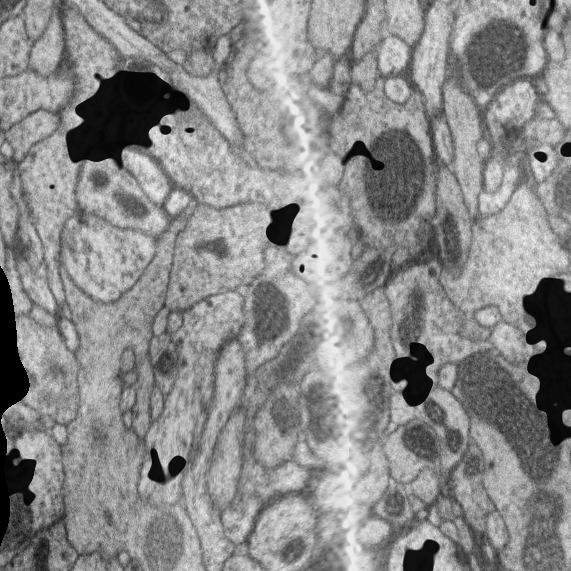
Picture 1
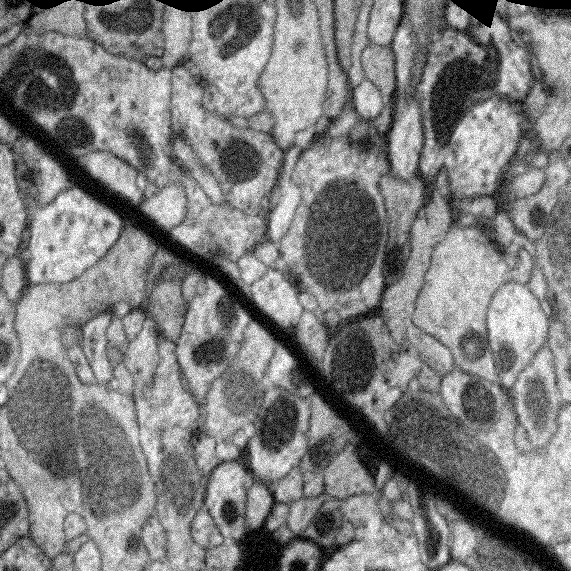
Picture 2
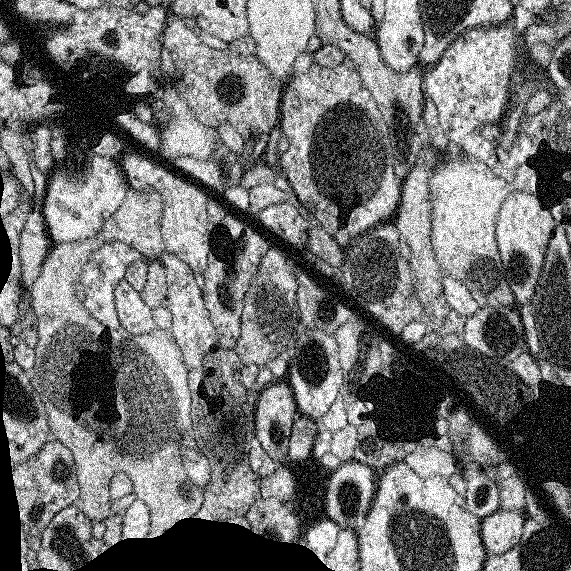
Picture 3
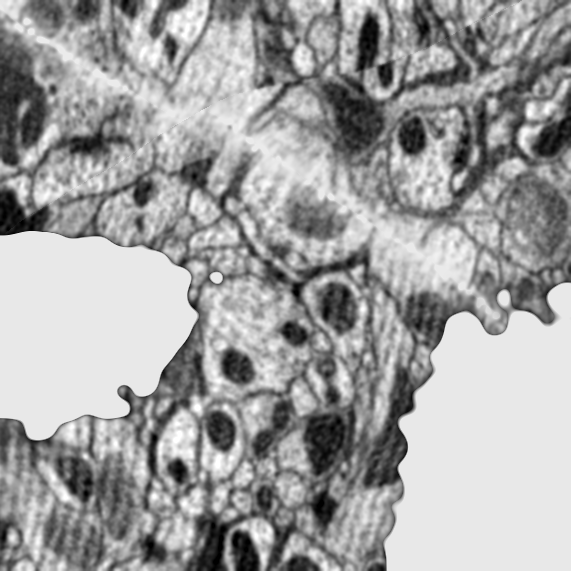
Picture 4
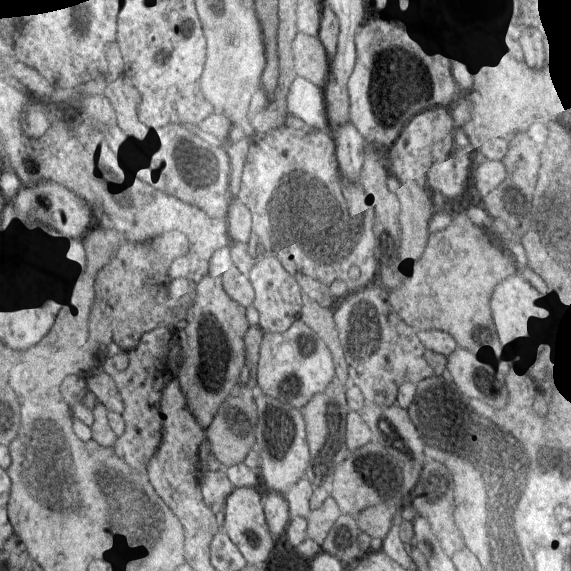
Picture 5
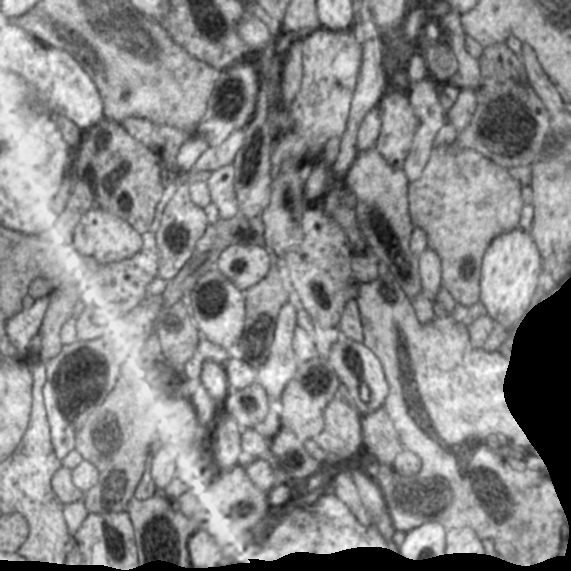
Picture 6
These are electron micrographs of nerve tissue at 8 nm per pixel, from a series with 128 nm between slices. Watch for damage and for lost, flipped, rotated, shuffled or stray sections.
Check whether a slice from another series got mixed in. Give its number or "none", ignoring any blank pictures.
none

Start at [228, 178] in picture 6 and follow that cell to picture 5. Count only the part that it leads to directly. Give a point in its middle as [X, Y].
[278, 298]

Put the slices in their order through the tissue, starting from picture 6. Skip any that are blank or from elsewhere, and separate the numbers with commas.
6, 1, 5, 2, 3, 4

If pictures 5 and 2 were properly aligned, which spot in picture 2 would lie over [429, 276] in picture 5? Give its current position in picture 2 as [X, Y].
[437, 280]

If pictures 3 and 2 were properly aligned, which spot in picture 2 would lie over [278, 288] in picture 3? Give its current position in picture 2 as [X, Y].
[247, 359]

